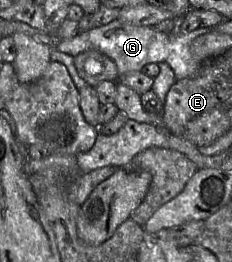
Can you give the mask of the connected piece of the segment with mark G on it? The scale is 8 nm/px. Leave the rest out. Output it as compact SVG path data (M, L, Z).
M114 20L106 25L80 32L71 39L63 39L56 47L58 51L69 54L74 58L82 52L95 49L109 58L117 65L119 76L127 72L139 71L149 63L167 63L175 74L176 81L189 78L198 72L198 64L194 60L190 46L199 36L205 35L212 28L198 28L189 33L164 33L155 27L134 26Z

